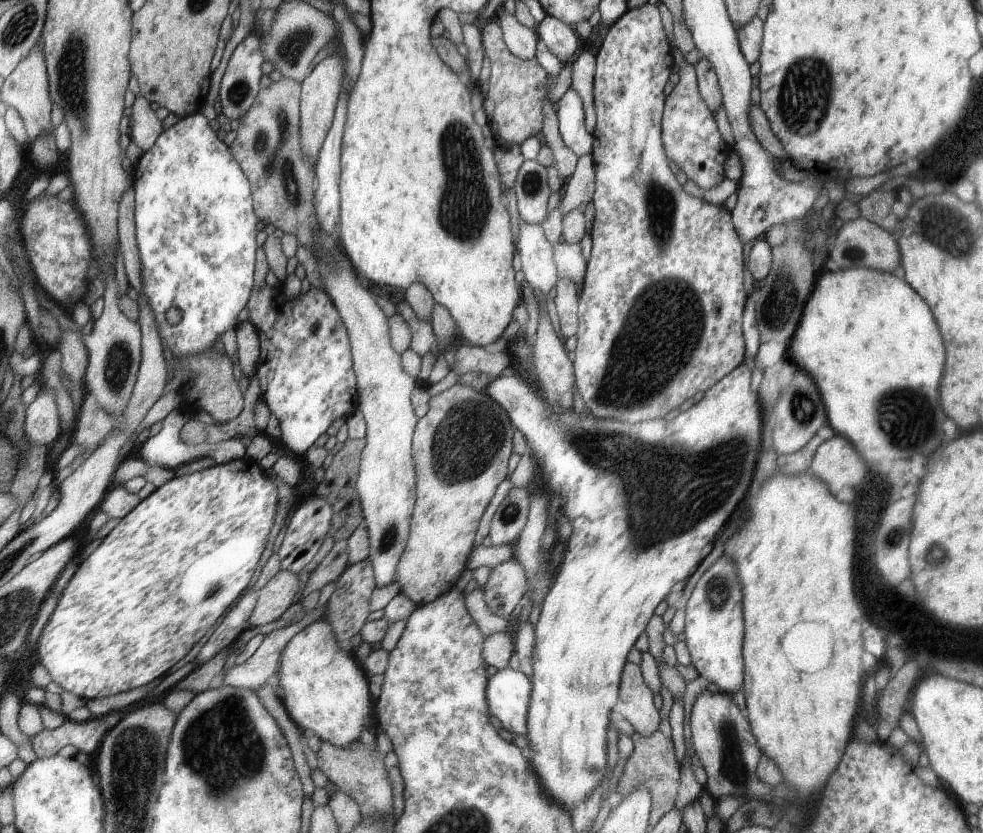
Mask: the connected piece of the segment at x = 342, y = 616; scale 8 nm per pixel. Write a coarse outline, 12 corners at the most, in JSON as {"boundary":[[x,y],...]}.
{"boundary":[[370,558],[347,566],[322,618],[342,647],[368,622]]}

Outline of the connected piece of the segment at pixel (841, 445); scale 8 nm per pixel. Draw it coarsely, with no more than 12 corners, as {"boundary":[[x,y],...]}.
{"boundary":[[850,439],[818,446],[809,470],[836,496],[857,488],[866,464]]}

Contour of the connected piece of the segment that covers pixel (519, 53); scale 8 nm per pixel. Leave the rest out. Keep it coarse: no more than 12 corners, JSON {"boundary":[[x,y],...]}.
{"boundary":[[515,14],[500,17],[506,46],[522,60],[535,58],[539,36]]}

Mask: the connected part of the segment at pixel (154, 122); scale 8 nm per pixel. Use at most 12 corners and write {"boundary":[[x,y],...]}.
{"boundary":[[141,93],[129,137],[143,155],[162,134],[163,120]]}

